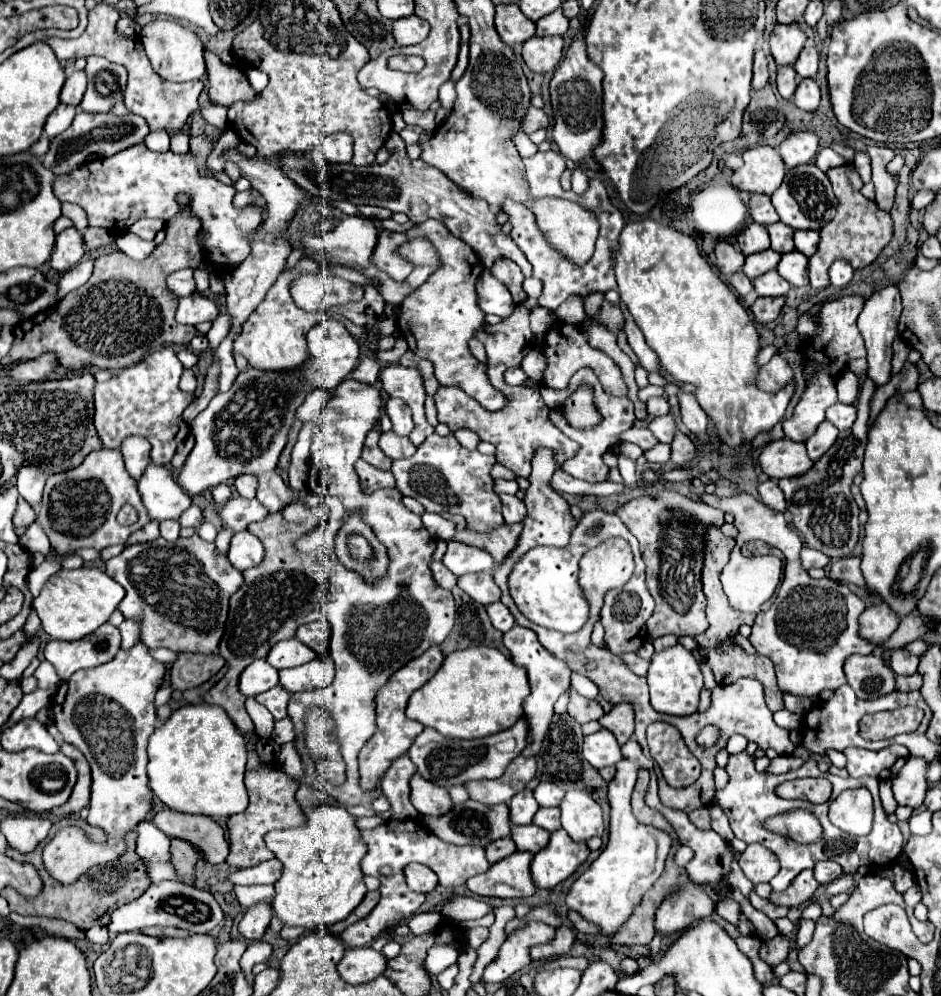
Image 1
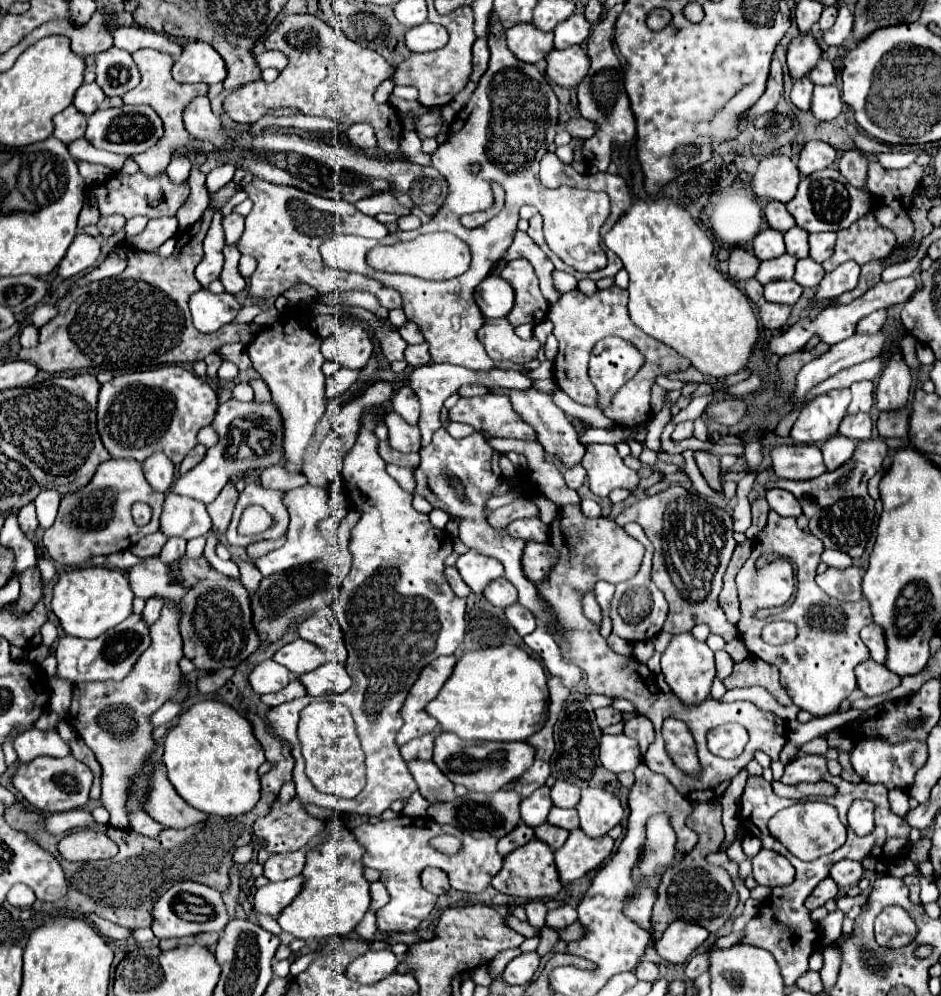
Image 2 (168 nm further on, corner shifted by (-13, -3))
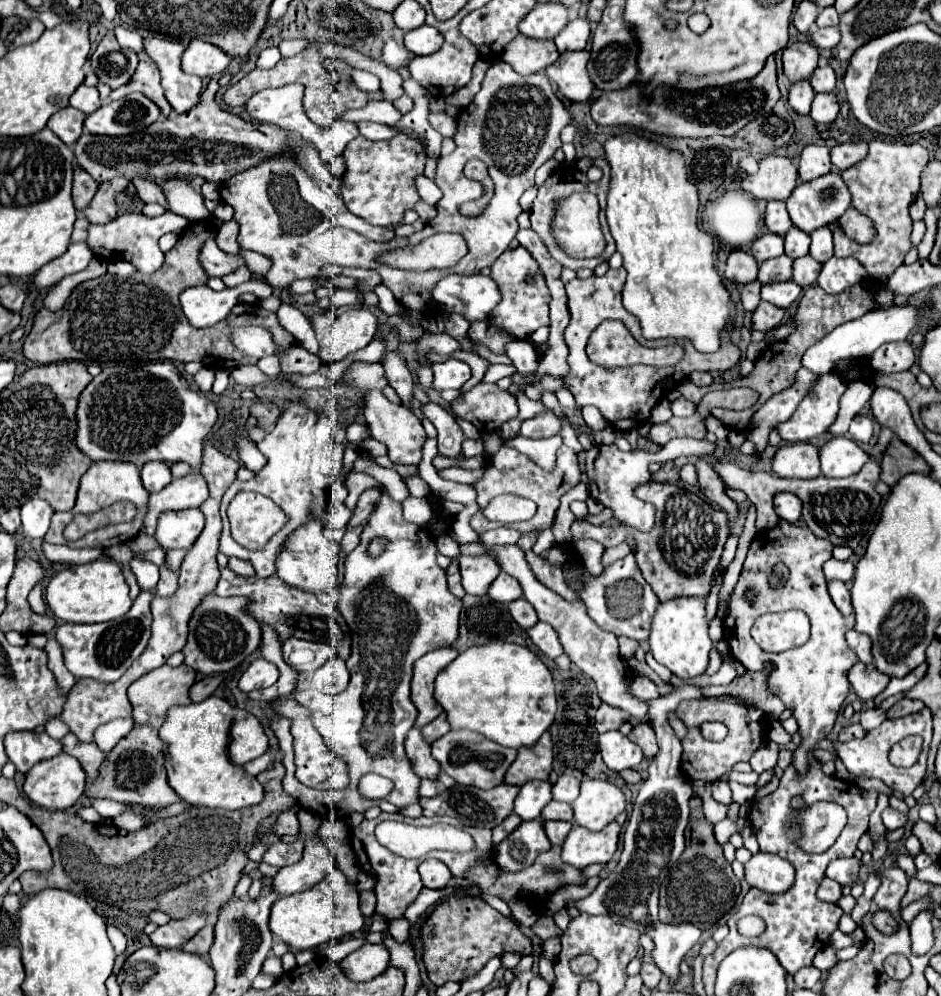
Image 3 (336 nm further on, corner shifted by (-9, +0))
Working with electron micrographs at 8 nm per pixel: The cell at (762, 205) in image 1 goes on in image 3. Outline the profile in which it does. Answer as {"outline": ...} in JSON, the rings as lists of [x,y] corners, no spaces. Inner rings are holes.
{"outline":[[[771,200],[767,204],[765,210],[765,226],[769,228],[769,232],[775,232],[779,236],[785,236],[787,230],[793,226],[787,210],[785,210],[785,202],[781,200]]]}

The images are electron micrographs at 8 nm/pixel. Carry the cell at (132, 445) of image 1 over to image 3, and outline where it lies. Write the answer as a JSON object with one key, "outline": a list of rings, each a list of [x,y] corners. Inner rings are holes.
{"outline":[[[147,462],[141,468],[141,480],[149,492],[159,492],[171,482],[171,470],[165,462]]]}

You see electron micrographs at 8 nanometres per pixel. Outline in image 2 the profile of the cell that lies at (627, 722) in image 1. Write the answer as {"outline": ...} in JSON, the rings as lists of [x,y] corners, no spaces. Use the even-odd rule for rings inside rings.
{"outline":[[[637,715],[625,723],[625,735],[635,739],[641,747],[641,753],[647,751],[647,747],[655,741],[655,729],[651,721],[645,715]]]}

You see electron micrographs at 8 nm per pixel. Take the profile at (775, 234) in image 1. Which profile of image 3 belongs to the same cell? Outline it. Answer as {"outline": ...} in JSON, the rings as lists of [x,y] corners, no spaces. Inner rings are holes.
{"outline":[[[791,228],[783,236],[783,240],[785,240],[785,254],[793,260],[799,256],[805,256],[809,252],[809,234],[805,234],[799,228]]]}

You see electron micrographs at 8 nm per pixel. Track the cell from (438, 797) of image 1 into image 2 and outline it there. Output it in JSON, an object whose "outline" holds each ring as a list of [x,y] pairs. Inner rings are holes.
{"outline":[[[411,759],[411,761],[407,761],[407,765],[409,765],[409,771],[419,785],[419,793],[429,803],[451,801],[451,797],[455,797],[453,783],[441,773],[441,769],[433,761]]]}

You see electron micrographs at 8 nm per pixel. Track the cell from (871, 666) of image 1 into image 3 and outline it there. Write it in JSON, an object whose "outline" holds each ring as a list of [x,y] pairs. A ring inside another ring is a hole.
{"outline":[[[857,662],[849,670],[849,682],[861,700],[873,700],[877,694],[881,694],[887,688],[889,678],[887,674],[875,670],[875,664]]]}

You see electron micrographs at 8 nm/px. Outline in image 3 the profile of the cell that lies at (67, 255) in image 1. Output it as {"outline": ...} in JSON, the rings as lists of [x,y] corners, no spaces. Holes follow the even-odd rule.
{"outline":[[[71,242],[67,252],[55,260],[51,260],[47,266],[43,266],[33,284],[39,286],[39,288],[49,288],[49,286],[55,286],[61,278],[69,276],[69,274],[75,274],[75,272],[81,272],[83,268],[87,268],[89,260],[93,258],[95,254],[91,252],[91,248],[87,246],[87,242]]]}

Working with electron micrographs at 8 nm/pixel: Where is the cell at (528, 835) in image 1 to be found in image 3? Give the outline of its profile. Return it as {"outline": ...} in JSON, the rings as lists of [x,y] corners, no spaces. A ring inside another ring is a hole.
{"outline":[[[549,820],[543,822],[543,828],[545,828],[545,834],[547,834],[549,842],[559,844],[559,846],[563,844],[563,840],[569,834],[571,826],[573,826],[571,822],[549,822]]]}

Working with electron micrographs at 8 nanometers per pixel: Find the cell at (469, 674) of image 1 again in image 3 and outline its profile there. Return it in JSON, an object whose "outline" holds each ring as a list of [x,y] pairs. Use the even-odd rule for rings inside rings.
{"outline":[[[507,642],[471,646],[455,662],[439,672],[435,700],[455,730],[473,730],[485,738],[509,746],[533,746],[553,724],[557,704],[551,672],[529,648]]]}

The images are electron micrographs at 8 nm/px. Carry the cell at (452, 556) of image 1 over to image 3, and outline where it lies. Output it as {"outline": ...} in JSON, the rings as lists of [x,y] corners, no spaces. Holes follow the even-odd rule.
{"outline":[[[461,556],[459,570],[463,578],[463,588],[467,590],[467,594],[475,594],[475,596],[487,594],[489,584],[501,572],[501,568],[491,556]]]}

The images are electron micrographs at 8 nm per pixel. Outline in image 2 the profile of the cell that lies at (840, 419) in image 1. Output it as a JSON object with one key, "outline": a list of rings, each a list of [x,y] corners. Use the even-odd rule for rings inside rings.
{"outline":[[[857,413],[857,415],[845,417],[841,421],[839,433],[849,439],[855,439],[855,441],[867,441],[871,437],[871,427],[873,427],[873,421],[871,421],[869,413]]]}

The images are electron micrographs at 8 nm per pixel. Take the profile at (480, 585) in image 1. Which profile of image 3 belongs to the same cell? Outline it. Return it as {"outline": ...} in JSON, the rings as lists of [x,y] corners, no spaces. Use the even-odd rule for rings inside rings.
{"outline":[[[501,572],[495,582],[489,586],[489,596],[495,600],[495,602],[513,602],[517,600],[519,596],[523,594],[519,582],[515,578],[511,578],[509,574]]]}

